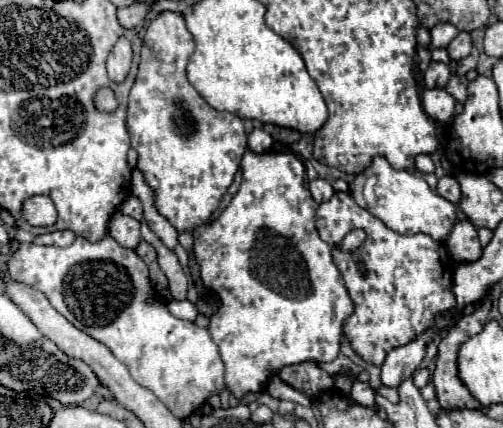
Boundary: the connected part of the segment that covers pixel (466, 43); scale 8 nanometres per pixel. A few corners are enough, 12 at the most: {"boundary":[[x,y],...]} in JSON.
{"boundary":[[468,31],[452,39],[446,49],[456,61],[468,57],[472,39]]}

